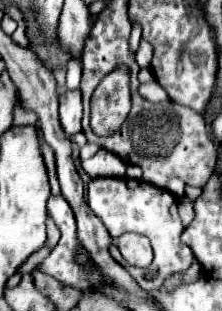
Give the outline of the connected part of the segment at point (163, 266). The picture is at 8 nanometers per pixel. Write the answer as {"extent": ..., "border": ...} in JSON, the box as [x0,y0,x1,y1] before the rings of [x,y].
{"extent":[87,178,193,292],"border":[[[95,178],[89,182],[87,188],[87,202],[91,206],[91,210],[95,212],[95,216],[105,224],[105,228],[109,230],[109,234],[113,238],[125,234],[125,232],[135,232],[135,234],[143,234],[151,240],[151,248],[153,248],[153,262],[147,268],[137,268],[131,266],[129,262],[123,260],[119,248],[115,244],[111,244],[109,252],[111,256],[119,262],[125,264],[127,272],[137,280],[137,284],[147,290],[147,292],[155,292],[163,286],[163,282],[177,272],[185,272],[191,262],[193,262],[193,252],[189,246],[185,246],[179,236],[183,232],[183,224],[179,218],[179,210],[177,210],[177,200],[173,194],[169,194],[163,188],[157,188],[153,184],[147,184],[143,180],[131,180],[131,178]]]}

